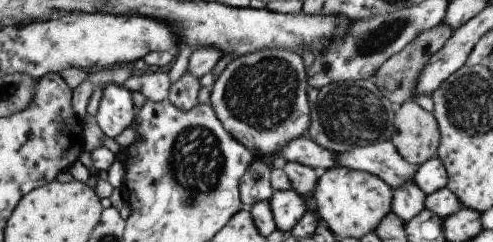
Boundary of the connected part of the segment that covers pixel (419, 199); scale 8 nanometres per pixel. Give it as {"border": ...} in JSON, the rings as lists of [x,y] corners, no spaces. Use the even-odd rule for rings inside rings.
{"border":[[[405,183],[401,188],[393,189],[392,193],[391,212],[404,224],[425,209],[426,195],[415,183]]]}

